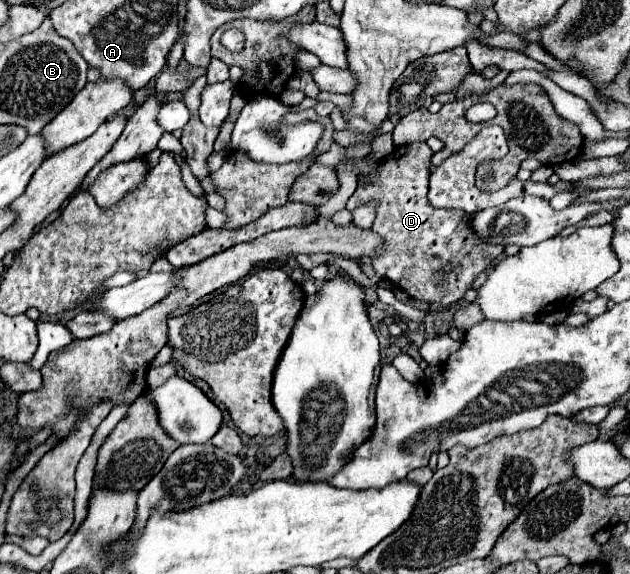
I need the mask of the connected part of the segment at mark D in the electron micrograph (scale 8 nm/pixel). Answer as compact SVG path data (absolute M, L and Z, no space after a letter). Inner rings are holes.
M414 143L406 147L396 147L386 159L374 185L360 183L356 193L350 197L346 209L354 211L366 201L378 199L378 215L372 231L382 235L386 245L372 259L374 271L380 279L388 279L406 291L416 301L426 301L430 305L456 303L478 277L500 253L502 245L492 245L482 241L470 229L470 215L462 209L458 213L438 213L428 201L428 177L430 177L432 149L426 143ZM436 273L444 273L444 281L436 283Z

